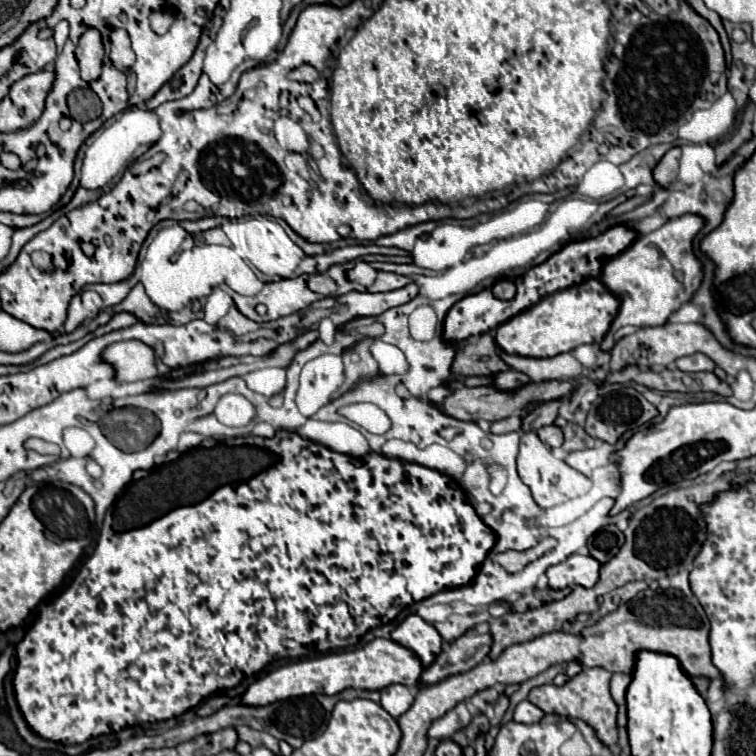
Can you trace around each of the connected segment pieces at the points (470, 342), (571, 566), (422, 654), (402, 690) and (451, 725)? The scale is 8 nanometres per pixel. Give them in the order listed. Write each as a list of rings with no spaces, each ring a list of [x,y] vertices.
[[[474,335],[458,345],[456,361],[452,365],[454,375],[496,375],[508,371],[510,367],[496,353],[496,341],[492,335]]]
[[[570,555],[566,561],[550,567],[546,571],[548,585],[552,589],[564,589],[568,585],[594,587],[598,581],[600,563],[592,555]]]
[[[416,613],[408,615],[392,631],[392,639],[396,643],[408,647],[410,651],[414,651],[422,659],[424,667],[428,667],[434,661],[434,655],[438,655],[438,651],[442,651],[440,633],[428,621],[418,617]]]
[[[390,685],[390,687],[384,687],[380,693],[382,693],[380,705],[396,719],[410,709],[410,703],[414,701],[416,689],[406,687],[406,685]]]
[[[458,703],[454,709],[450,709],[446,715],[442,715],[440,719],[436,719],[430,729],[428,729],[428,737],[434,739],[444,739],[444,737],[452,737],[452,733],[460,727],[466,727],[466,723],[470,723],[472,715],[466,709],[464,703]]]

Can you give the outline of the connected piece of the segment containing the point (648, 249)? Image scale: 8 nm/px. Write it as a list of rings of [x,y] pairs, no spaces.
[[[682,215],[678,219],[670,219],[660,229],[640,235],[626,251],[622,251],[622,255],[618,255],[618,259],[610,259],[610,263],[602,267],[600,281],[606,283],[606,287],[622,301],[610,333],[600,344],[603,351],[609,352],[613,348],[612,333],[618,327],[664,325],[674,311],[694,297],[702,285],[704,269],[692,251],[692,241],[702,227],[704,219],[700,215]]]

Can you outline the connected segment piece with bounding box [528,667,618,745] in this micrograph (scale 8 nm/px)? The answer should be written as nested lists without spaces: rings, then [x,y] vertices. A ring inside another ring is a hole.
[[[584,667],[576,677],[568,679],[562,687],[556,687],[552,683],[534,687],[528,693],[528,701],[534,703],[536,707],[540,707],[544,713],[558,713],[568,719],[586,721],[588,725],[592,725],[596,729],[596,735],[600,737],[600,741],[604,741],[606,745],[614,745],[614,743],[618,743],[618,727],[616,727],[618,705],[610,697],[610,689],[608,689],[610,677],[612,677],[612,673],[608,673],[606,669],[600,669],[600,667],[586,669]]]

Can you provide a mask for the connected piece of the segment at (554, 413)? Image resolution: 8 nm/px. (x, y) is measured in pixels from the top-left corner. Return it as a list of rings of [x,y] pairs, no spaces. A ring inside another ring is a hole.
[[[560,401],[542,403],[534,411],[526,413],[522,417],[522,431],[538,431],[544,425],[552,425],[554,419],[558,417],[558,405],[560,405]]]

